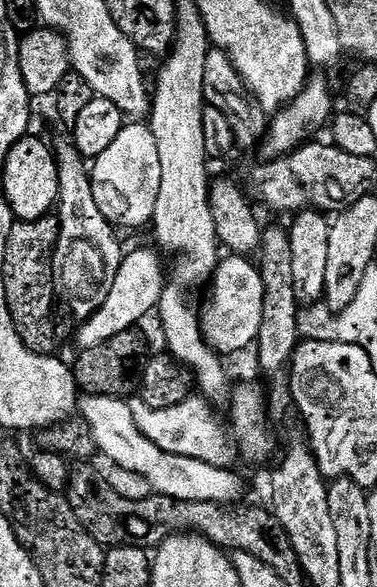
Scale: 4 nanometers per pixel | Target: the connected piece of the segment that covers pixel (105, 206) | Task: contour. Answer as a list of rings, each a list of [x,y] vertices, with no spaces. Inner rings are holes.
[[[131,122],[120,130],[120,133],[110,143],[109,148],[105,150],[103,154],[96,157],[93,163],[90,165],[89,171],[91,173],[91,189],[93,190],[93,202],[97,202],[97,210],[101,210],[101,214],[112,226],[116,229],[122,230],[122,228],[139,228],[142,224],[145,226],[151,224],[151,215],[153,210],[157,206],[157,190],[161,190],[161,158],[157,154],[157,138],[153,138],[150,127],[143,122]]]

